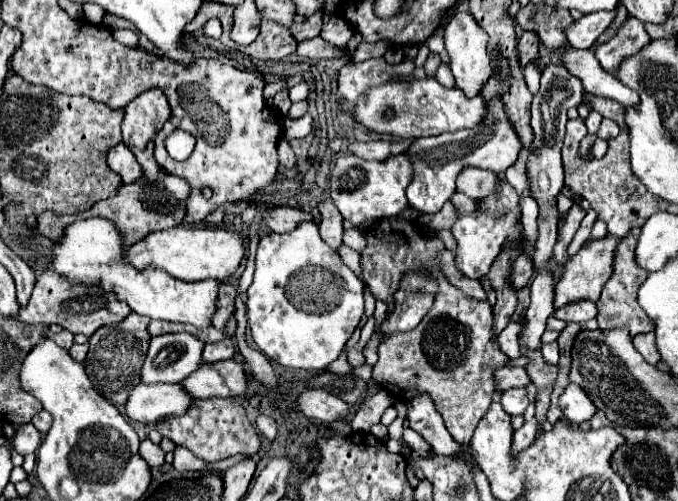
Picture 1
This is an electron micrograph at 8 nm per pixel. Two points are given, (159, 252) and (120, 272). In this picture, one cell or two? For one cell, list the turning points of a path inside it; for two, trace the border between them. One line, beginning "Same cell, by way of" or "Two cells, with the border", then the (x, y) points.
Two cells, with the border (124, 247), (123, 260), (128, 265), (133, 265), (138, 271), (145, 271), (148, 267), (155, 267), (185, 282), (198, 282), (207, 279)

